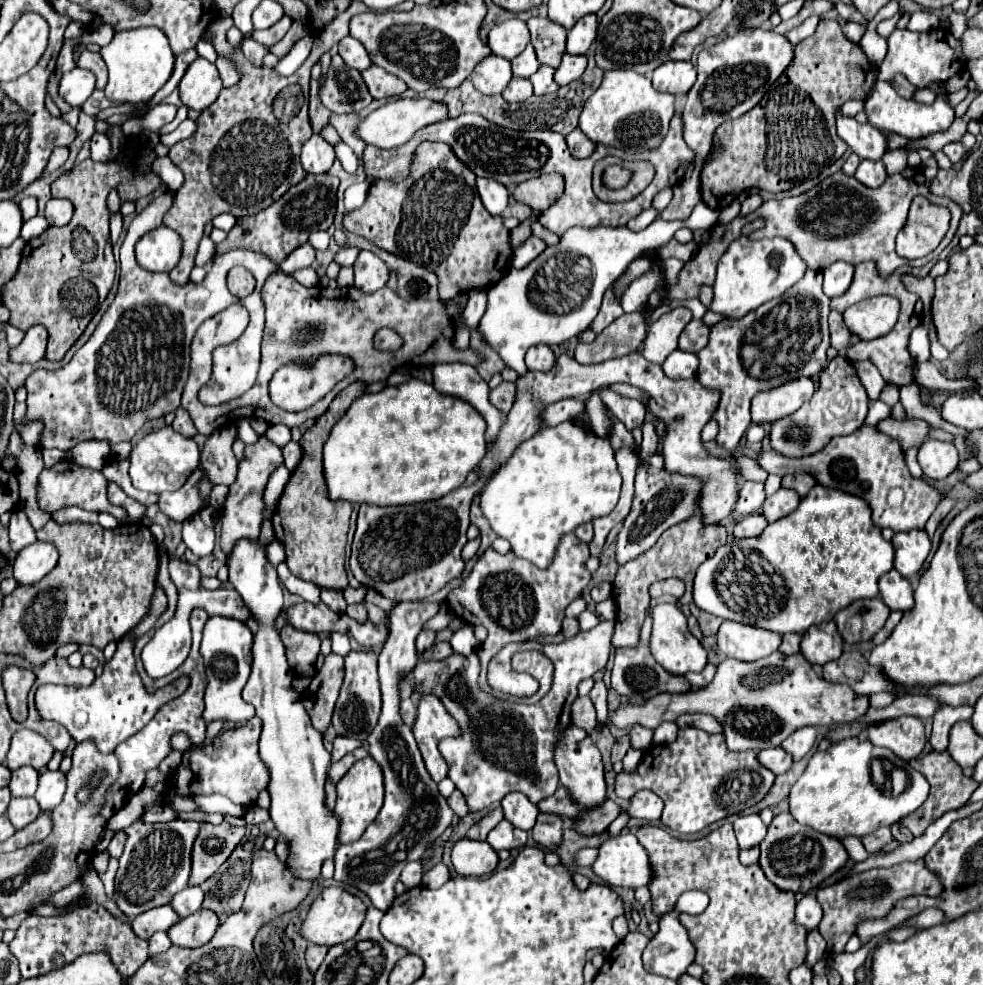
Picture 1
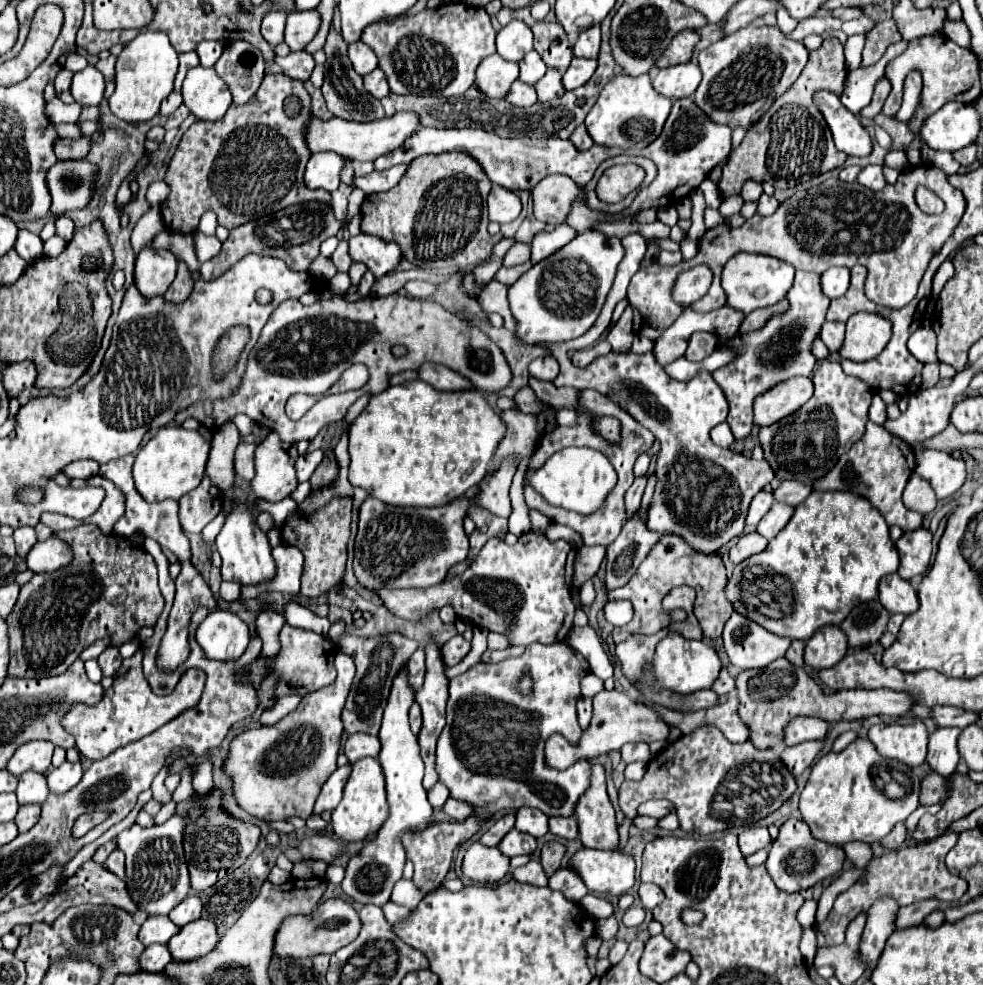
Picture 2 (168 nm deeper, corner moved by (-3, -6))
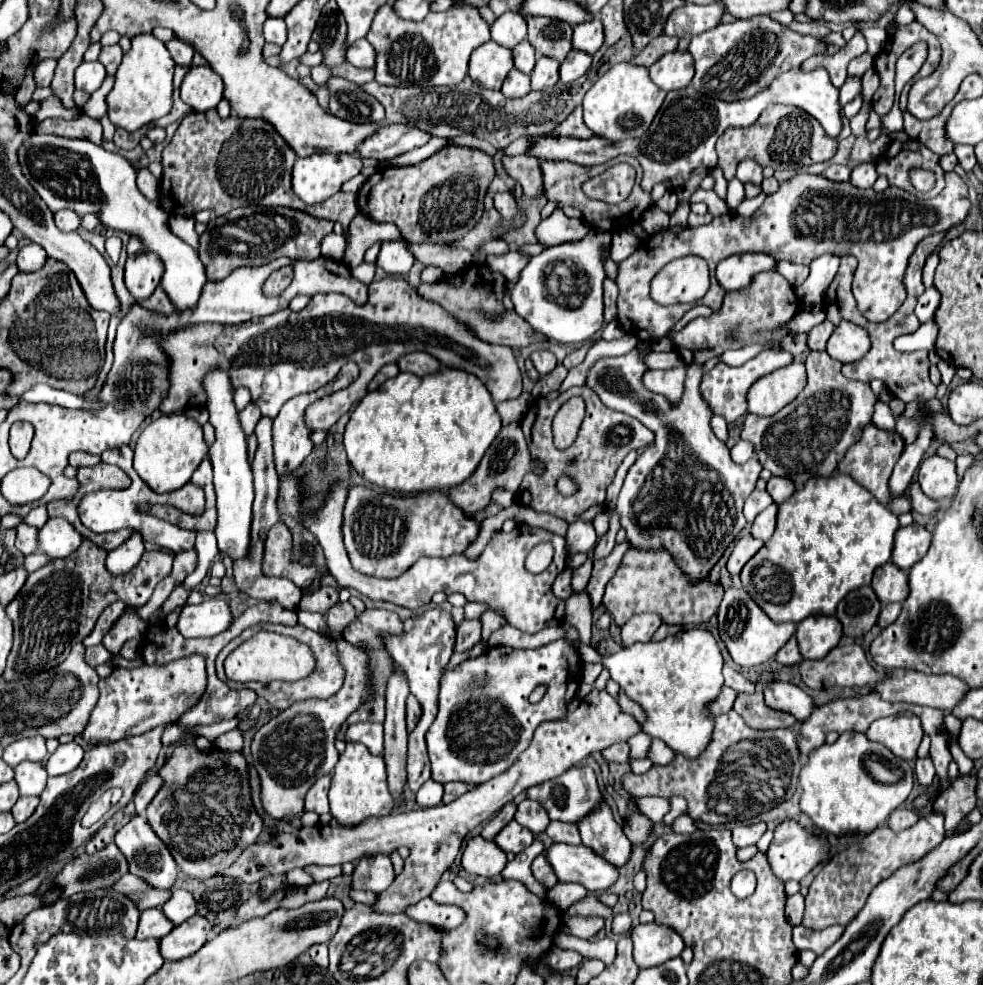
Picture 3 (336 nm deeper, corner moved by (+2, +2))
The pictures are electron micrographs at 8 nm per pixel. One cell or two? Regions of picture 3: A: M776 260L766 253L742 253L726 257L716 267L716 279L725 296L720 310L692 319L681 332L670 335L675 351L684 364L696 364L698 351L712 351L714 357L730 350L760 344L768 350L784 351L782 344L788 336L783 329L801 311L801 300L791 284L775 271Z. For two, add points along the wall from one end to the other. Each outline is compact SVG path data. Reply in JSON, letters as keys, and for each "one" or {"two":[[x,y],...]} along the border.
{"A":{"two":[[774,270],[758,272],[743,288],[725,292]]}}

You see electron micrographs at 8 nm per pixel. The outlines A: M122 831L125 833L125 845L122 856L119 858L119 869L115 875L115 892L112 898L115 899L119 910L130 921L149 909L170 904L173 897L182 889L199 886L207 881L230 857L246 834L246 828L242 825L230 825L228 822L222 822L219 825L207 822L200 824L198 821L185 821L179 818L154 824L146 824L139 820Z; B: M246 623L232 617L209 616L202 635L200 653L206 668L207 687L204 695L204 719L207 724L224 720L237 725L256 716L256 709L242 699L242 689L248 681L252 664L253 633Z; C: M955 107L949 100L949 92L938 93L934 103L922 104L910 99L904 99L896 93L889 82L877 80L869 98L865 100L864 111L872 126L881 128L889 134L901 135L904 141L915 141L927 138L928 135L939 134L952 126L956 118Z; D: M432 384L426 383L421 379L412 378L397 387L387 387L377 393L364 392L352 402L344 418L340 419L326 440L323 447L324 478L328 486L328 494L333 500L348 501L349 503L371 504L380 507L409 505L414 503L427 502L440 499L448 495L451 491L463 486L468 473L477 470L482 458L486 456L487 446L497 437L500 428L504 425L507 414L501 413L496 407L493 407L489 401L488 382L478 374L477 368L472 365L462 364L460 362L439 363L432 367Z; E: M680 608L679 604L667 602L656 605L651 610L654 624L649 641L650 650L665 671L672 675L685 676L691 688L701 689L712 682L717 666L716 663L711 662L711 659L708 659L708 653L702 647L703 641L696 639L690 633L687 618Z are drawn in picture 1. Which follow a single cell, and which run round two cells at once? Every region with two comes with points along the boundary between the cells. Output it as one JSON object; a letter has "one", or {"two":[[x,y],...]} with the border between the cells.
{"A":{"two":[[200,824],[190,851],[189,885]]},"B":"one","C":"one","D":{"two":[[432,384],[442,393],[463,398],[480,415],[486,425],[484,436],[488,444]]},"E":{"two":[[711,662],[702,670],[688,673],[685,676]]}}

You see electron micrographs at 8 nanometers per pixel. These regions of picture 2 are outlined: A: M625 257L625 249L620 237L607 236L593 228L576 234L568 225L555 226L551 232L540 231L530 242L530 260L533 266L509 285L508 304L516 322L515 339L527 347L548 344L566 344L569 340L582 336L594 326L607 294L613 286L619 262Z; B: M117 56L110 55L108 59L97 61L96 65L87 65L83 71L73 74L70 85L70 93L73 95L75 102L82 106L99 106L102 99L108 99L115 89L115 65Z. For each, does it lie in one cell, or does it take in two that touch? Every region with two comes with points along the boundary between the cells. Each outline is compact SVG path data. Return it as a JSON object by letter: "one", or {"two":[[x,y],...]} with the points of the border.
{"A":{"two":[[577,235],[544,259],[533,264]]},"B":{"two":[[94,67],[102,75],[104,97]]}}

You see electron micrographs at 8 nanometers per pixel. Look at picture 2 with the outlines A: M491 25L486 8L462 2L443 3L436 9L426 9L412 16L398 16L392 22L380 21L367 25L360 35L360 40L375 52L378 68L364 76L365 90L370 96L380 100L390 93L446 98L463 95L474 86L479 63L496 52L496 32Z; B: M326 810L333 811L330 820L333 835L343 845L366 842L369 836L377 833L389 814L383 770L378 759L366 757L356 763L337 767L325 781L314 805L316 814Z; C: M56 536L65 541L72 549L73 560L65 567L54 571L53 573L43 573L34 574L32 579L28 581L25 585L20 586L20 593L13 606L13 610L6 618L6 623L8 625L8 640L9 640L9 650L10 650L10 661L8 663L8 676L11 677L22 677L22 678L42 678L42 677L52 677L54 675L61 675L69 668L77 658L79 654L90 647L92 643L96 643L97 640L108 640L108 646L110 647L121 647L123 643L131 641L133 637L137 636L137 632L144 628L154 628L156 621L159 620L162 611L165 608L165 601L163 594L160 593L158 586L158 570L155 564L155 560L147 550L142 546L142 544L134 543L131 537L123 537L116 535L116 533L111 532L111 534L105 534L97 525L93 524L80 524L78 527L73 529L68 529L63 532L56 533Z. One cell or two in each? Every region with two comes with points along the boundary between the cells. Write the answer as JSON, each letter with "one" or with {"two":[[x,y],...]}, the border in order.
{"A":{"two":[[378,68],[384,72],[390,92]]},"B":{"two":[[352,764],[341,793],[341,798],[333,811]]},"C":"one"}

